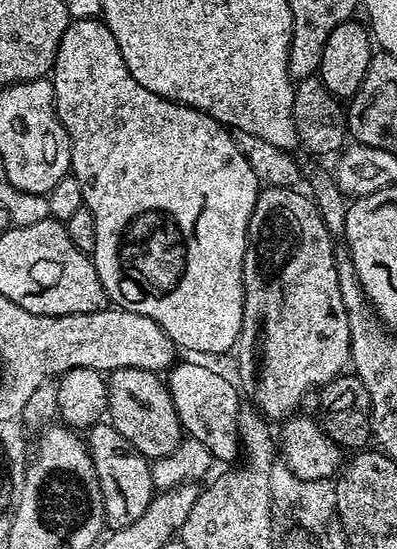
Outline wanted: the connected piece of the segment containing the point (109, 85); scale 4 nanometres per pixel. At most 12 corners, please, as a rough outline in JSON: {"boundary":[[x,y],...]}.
{"boundary":[[104,21],[51,81],[116,309],[230,353],[259,193]]}

